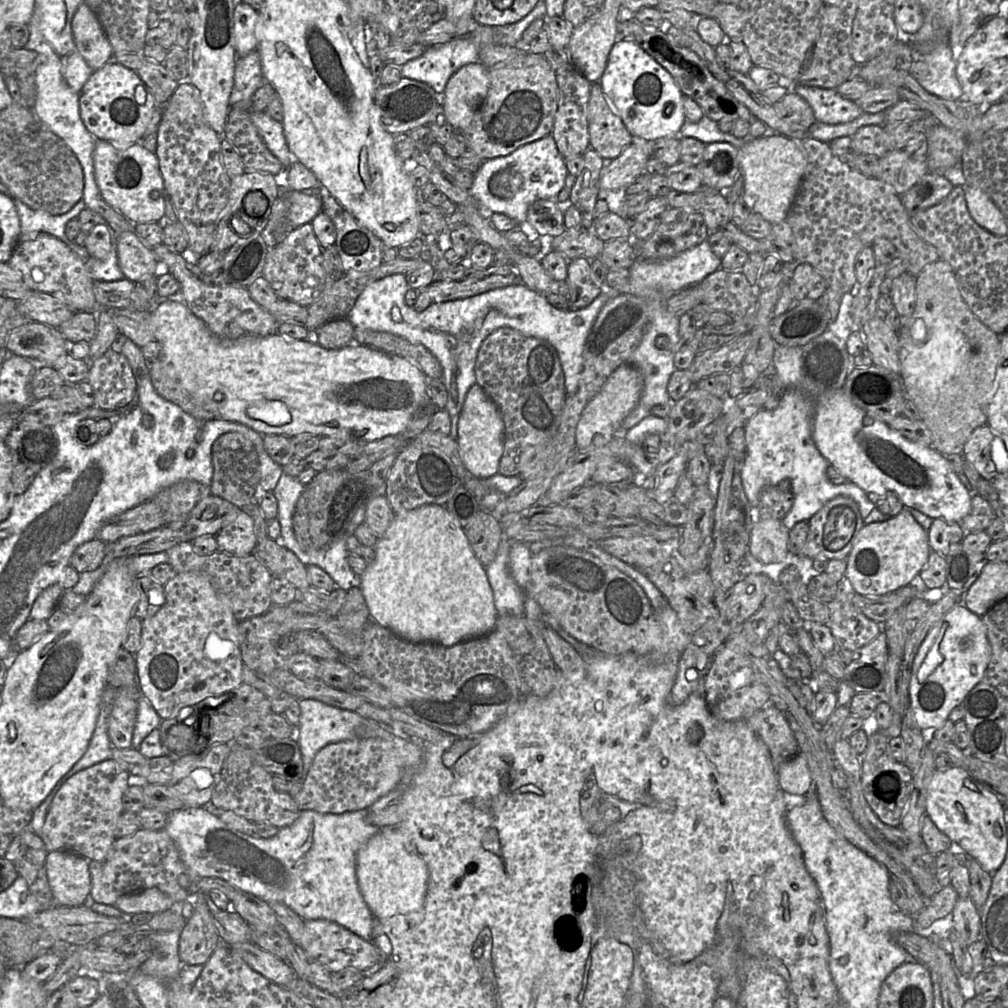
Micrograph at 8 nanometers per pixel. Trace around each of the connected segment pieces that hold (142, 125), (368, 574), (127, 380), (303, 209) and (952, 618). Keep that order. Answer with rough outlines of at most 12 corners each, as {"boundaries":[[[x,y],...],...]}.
{"boundaries":[[[113,60],[79,99],[96,140],[141,143],[156,106],[136,71]],[[445,505],[397,513],[360,588],[405,641],[452,646],[498,613]],[[108,349],[90,364],[95,406],[116,410],[137,395],[126,357]],[[286,187],[275,200],[262,237],[273,245],[322,212],[315,191]],[[956,605],[914,658],[911,708],[922,731],[944,725],[982,680],[982,617]]]}

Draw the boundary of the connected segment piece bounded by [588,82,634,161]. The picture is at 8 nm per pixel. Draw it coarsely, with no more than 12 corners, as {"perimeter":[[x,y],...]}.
{"perimeter":[[591,82],[590,147],[605,161],[633,142],[601,85]]}

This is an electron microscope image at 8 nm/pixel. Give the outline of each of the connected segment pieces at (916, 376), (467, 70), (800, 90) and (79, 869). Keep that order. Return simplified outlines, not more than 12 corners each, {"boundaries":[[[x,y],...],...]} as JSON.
{"boundaries":[[[951,265],[916,277],[905,392],[943,455],[987,423],[1000,336]],[[469,63],[448,80],[445,115],[463,132],[486,97],[489,70]],[[793,83],[818,122],[846,123],[864,113],[835,89]],[[48,852],[48,883],[58,906],[89,901],[89,862]]]}

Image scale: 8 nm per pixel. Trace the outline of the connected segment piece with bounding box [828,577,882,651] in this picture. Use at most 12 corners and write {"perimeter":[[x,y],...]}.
{"perimeter":[[845,577],[828,604],[837,644],[857,651],[882,625],[855,606]]}

